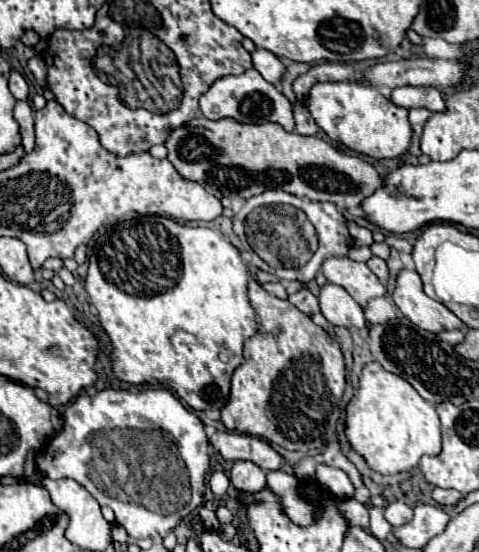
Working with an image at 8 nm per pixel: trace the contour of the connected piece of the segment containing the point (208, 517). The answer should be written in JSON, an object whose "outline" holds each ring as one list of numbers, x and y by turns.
{"outline":[[201,505,199,506,197,513,205,525,209,525,209,527,213,527,213,529,219,529,219,521,214,511,210,511,209,509,206,509,204,505]]}

